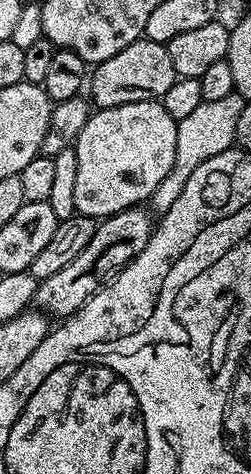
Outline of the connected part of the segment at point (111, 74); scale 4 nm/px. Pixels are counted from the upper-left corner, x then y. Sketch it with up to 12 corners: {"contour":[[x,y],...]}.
{"contour":[[162,41],[90,70],[96,110],[158,101],[175,81]]}

